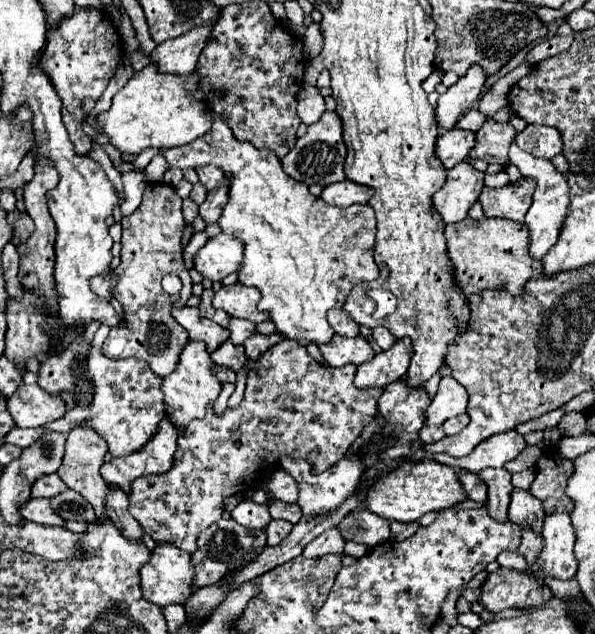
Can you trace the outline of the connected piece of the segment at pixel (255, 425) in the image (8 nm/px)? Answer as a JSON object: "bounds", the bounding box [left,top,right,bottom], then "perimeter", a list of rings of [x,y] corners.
{"bounds":[129,340,383,552],"perimeter":[[[283,340],[271,346],[265,354],[259,356],[257,366],[249,372],[241,406],[227,408],[225,414],[215,414],[213,404],[207,406],[207,416],[203,420],[191,422],[191,426],[179,434],[175,466],[171,466],[167,474],[151,474],[147,478],[135,480],[135,486],[131,486],[129,494],[129,514],[155,542],[171,542],[181,550],[195,552],[197,536],[221,518],[225,498],[233,494],[245,494],[243,490],[247,490],[247,482],[249,488],[253,488],[253,480],[255,486],[267,482],[269,476],[279,468],[283,454],[309,460],[311,472],[315,474],[319,474],[319,470],[327,470],[327,466],[333,466],[345,454],[363,426],[371,422],[377,412],[377,398],[383,394],[383,388],[359,390],[353,386],[355,370],[355,366],[323,366],[311,358],[307,350],[299,346],[299,342]]]}

